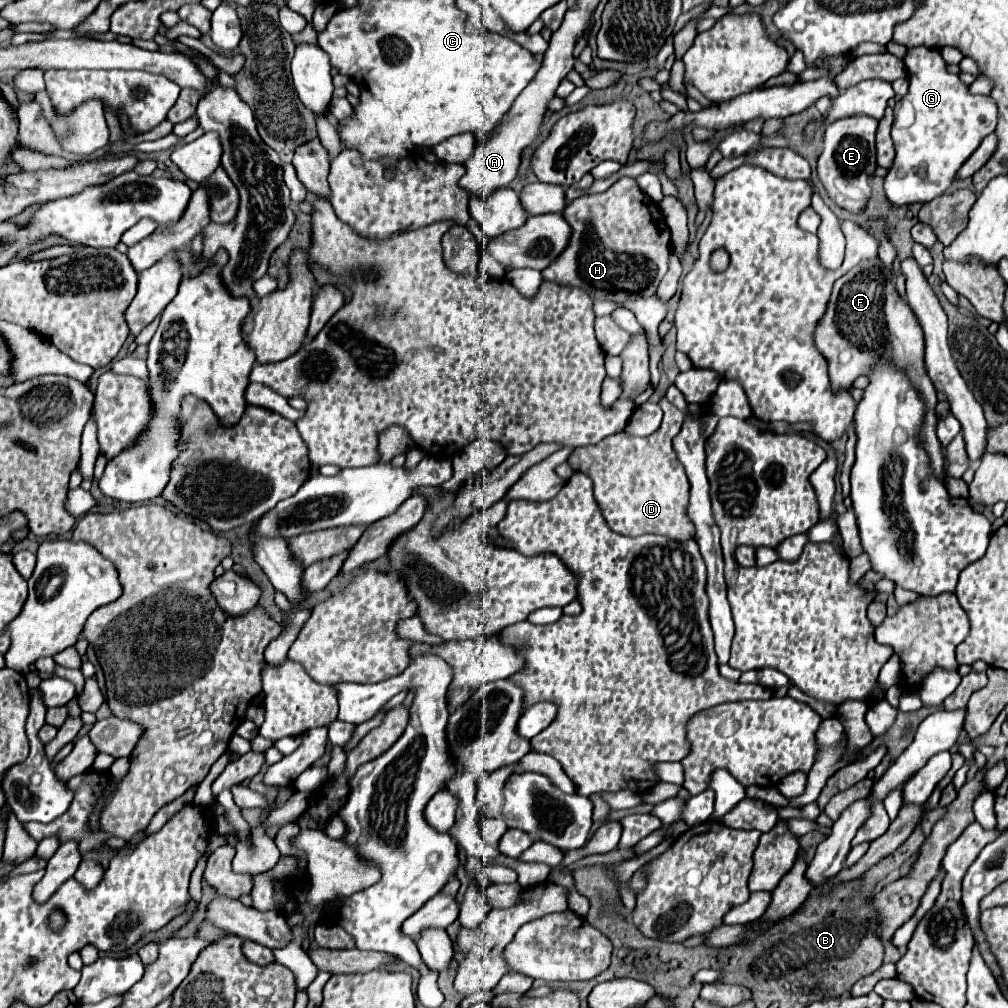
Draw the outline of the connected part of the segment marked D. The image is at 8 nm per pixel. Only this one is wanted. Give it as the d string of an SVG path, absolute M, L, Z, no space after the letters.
M661 396L659 404L663 406L665 416L661 428L651 436L635 438L619 432L597 444L573 448L567 462L575 472L587 474L593 480L597 504L613 532L623 536L661 534L685 542L695 534L693 522L687 516L689 482L671 448L673 436L681 430L683 414L671 406L665 396Z

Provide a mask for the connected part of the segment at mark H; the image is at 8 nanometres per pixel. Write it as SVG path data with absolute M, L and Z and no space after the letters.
M624 176L601 194L585 194L569 202L563 210L563 216L573 232L565 252L561 252L561 256L553 260L549 268L541 270L543 280L551 280L561 286L581 288L589 292L593 300L613 300L619 304L623 304L625 300L649 298L655 294L661 278L667 272L671 232L658 204L641 191L635 178Z

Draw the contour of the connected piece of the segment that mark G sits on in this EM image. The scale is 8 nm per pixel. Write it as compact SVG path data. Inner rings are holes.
M917 46L907 52L903 62L909 74L909 92L895 104L891 138L897 154L885 176L885 194L895 206L929 202L941 196L955 180L959 166L997 126L993 100L989 96L971 96L957 74L945 70L939 50Z

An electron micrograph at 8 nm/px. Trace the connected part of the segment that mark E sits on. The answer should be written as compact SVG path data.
M851 116L827 126L823 136L823 152L817 160L817 178L827 190L829 198L843 210L861 214L867 208L871 186L869 178L875 174L875 130L877 120L869 116Z

